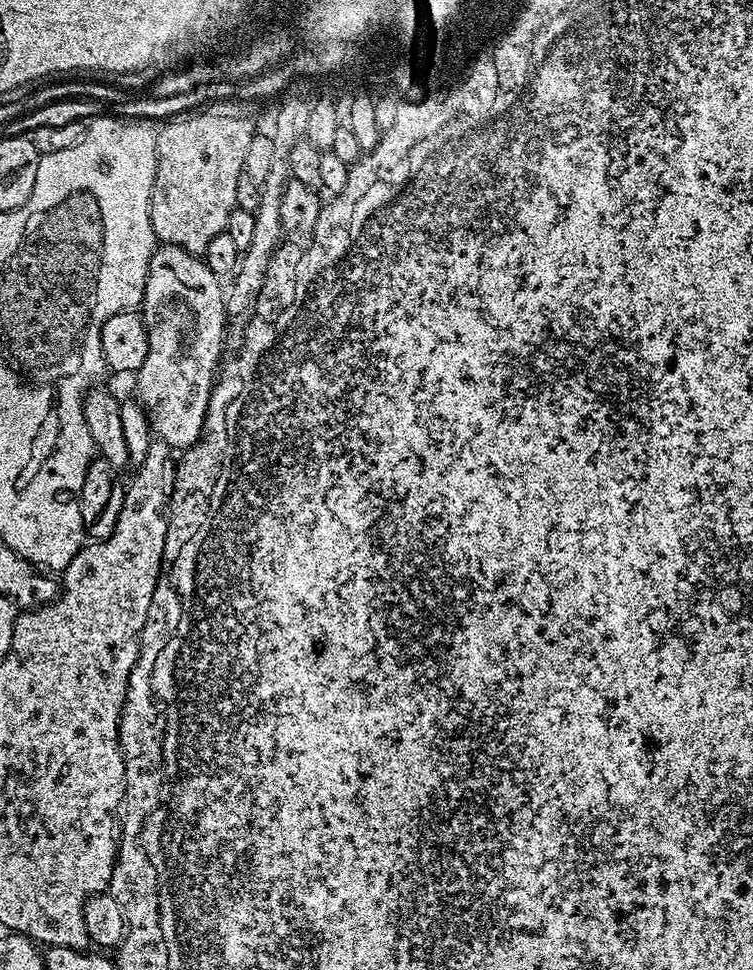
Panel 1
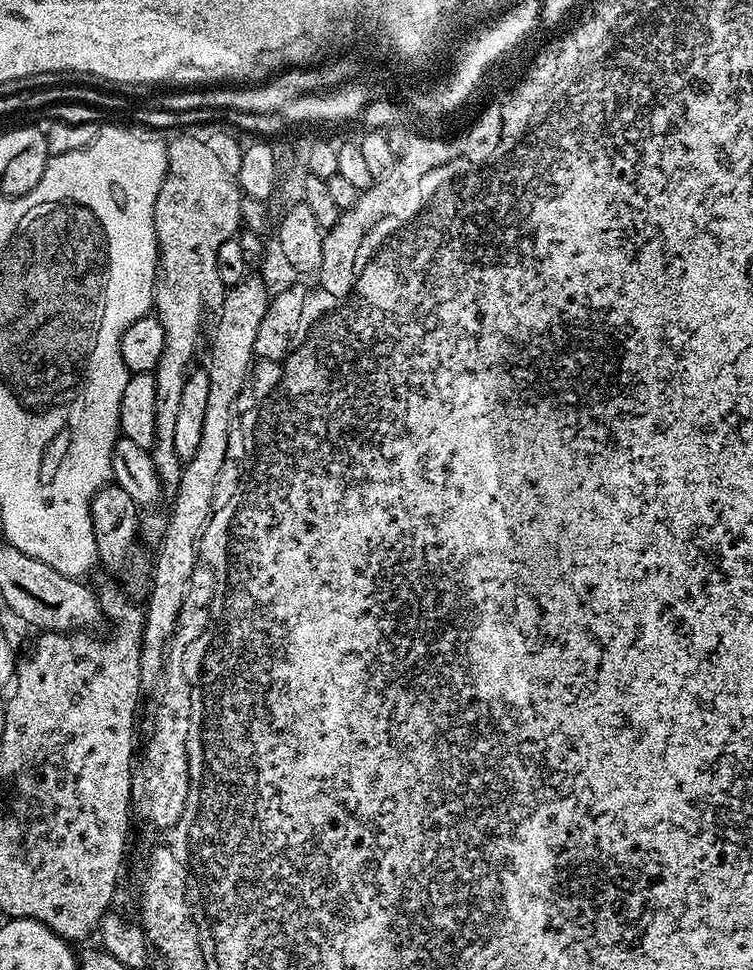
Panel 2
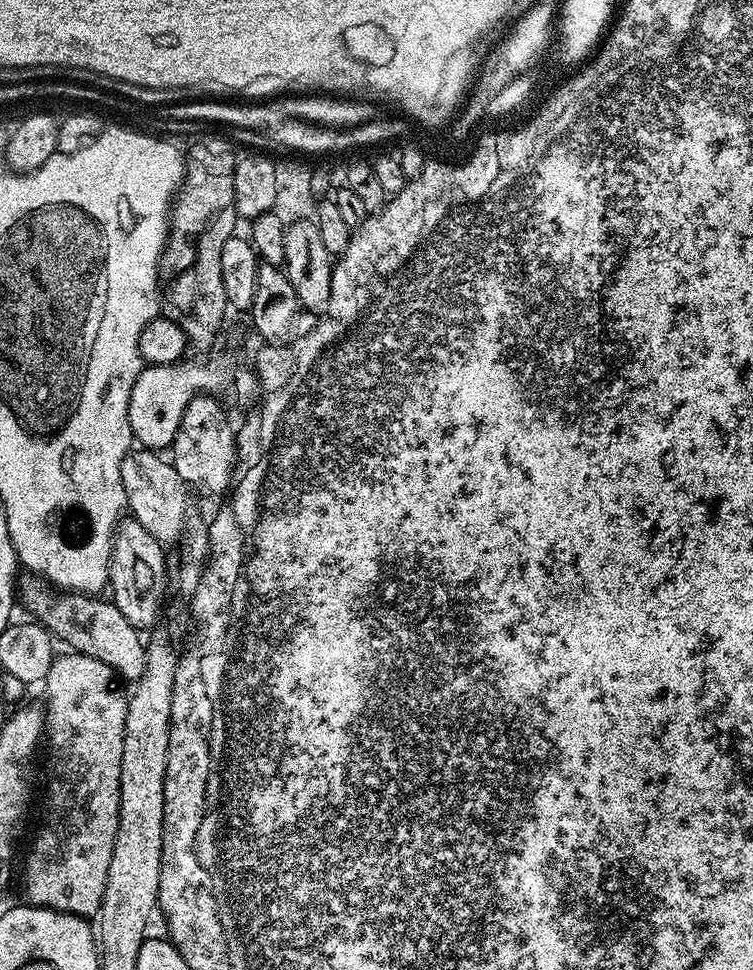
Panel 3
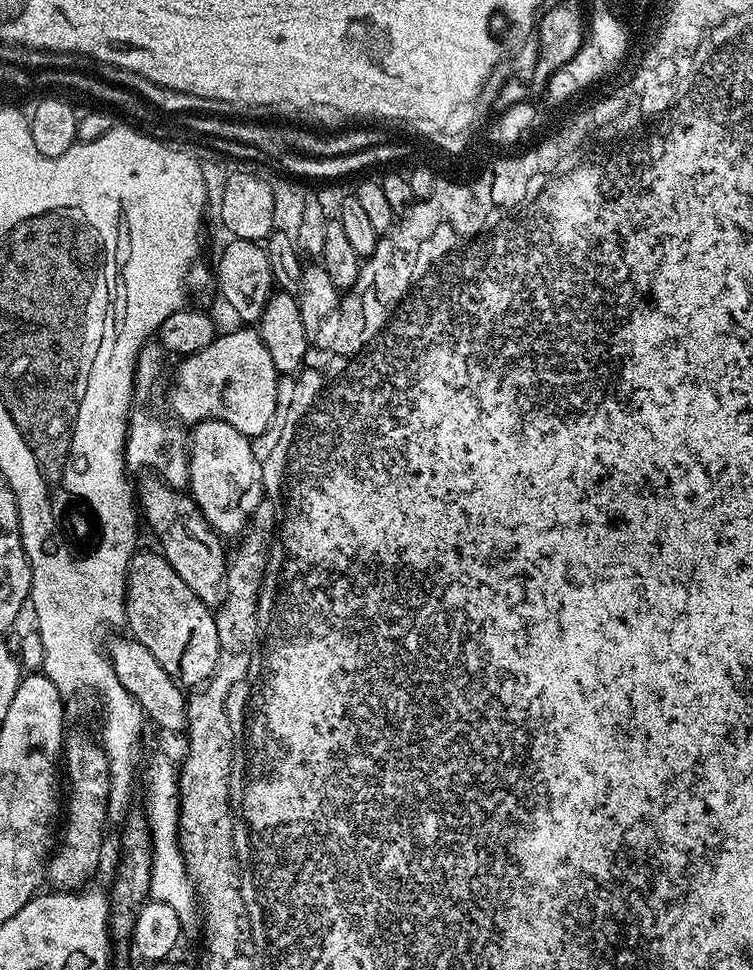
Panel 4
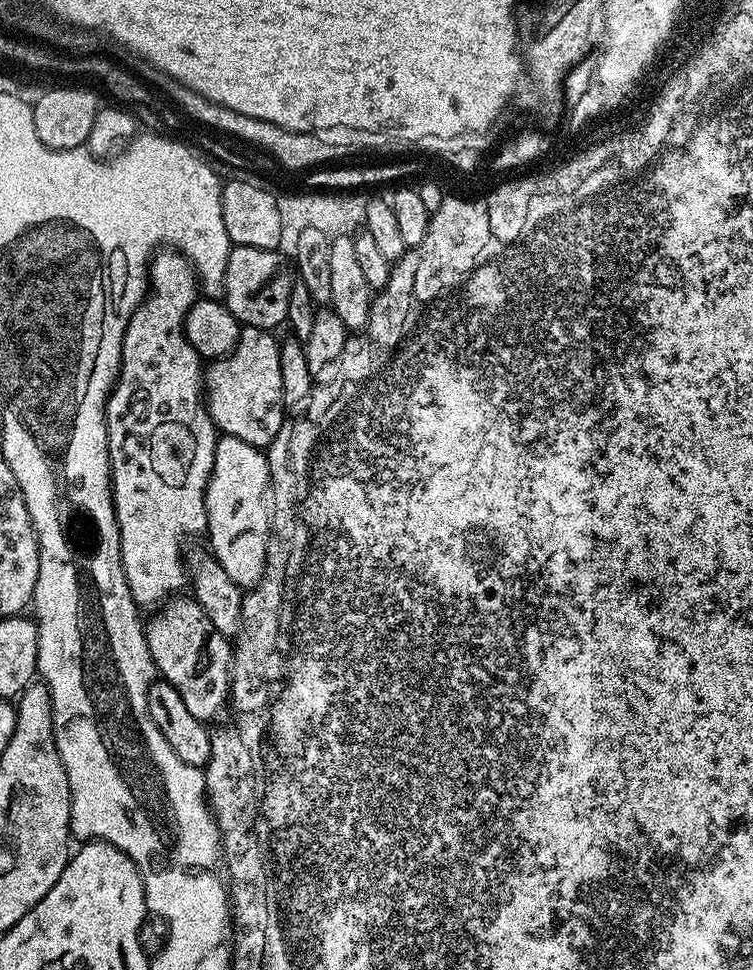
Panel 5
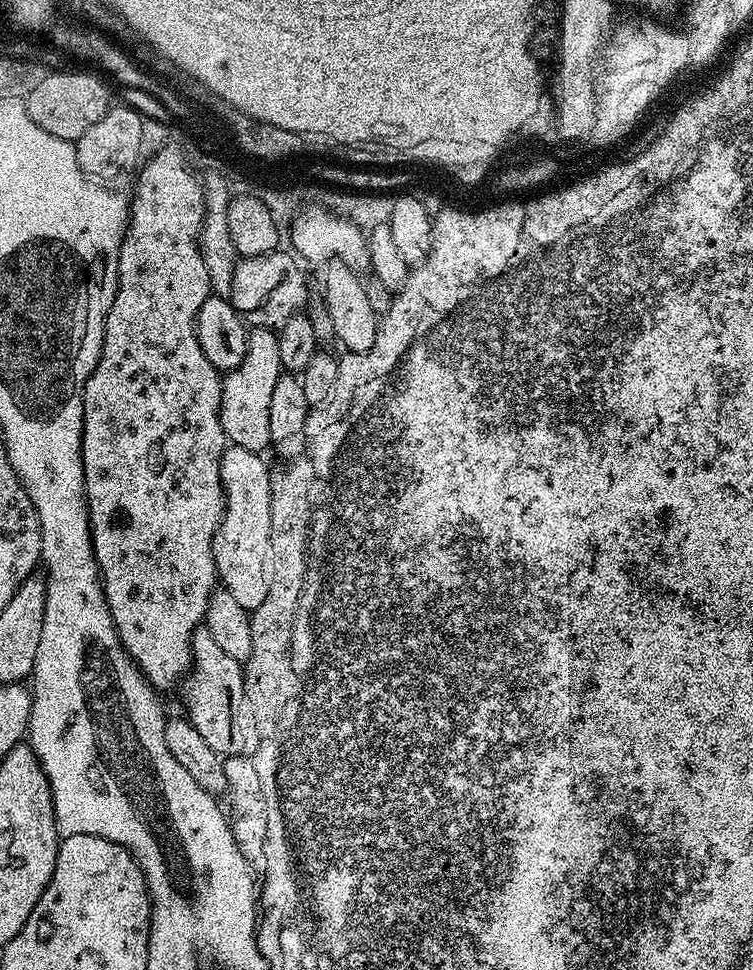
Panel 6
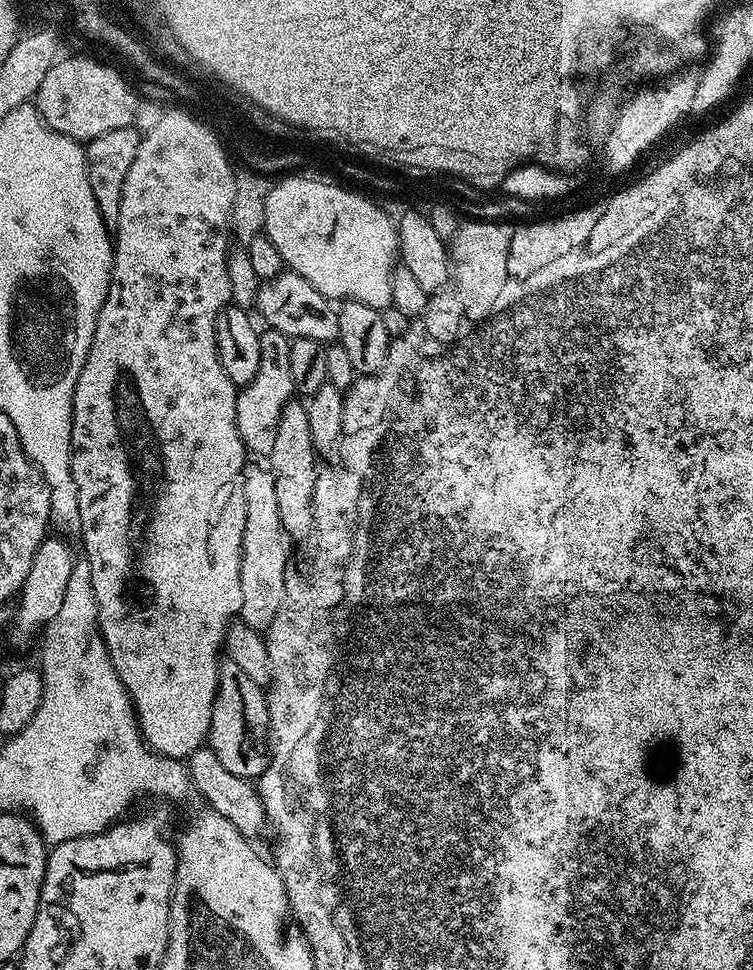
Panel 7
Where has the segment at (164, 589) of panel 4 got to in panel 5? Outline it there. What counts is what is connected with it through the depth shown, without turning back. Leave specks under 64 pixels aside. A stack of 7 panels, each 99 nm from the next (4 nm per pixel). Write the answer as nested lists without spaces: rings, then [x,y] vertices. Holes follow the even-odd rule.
[[[180,594],[169,599],[159,610],[147,617],[144,637],[156,671],[186,702],[186,710],[194,718],[211,722],[220,711],[225,711],[230,700],[233,645],[206,618],[206,610],[195,599]],[[177,599],[177,600],[176,600]],[[188,599],[188,600],[187,600]],[[161,611],[161,612],[160,612]]]

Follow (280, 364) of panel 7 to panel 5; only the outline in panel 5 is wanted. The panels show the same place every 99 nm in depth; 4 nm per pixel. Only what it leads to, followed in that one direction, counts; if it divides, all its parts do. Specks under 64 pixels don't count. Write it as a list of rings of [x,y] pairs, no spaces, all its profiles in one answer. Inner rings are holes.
[[[241,327],[236,347],[228,355],[211,361],[204,373],[204,396],[217,429],[261,450],[274,442],[286,422],[280,344],[272,336],[275,335],[267,328]]]

